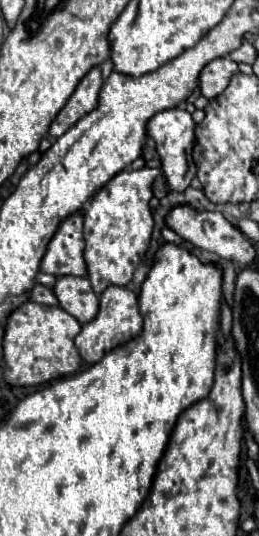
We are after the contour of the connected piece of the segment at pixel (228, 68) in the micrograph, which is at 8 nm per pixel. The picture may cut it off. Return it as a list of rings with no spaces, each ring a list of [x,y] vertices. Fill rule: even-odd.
[[[223,57],[223,59],[215,59],[211,61],[199,75],[199,89],[201,93],[207,97],[207,99],[215,99],[217,95],[221,95],[231,77],[237,73],[237,63],[231,61],[229,57]]]

